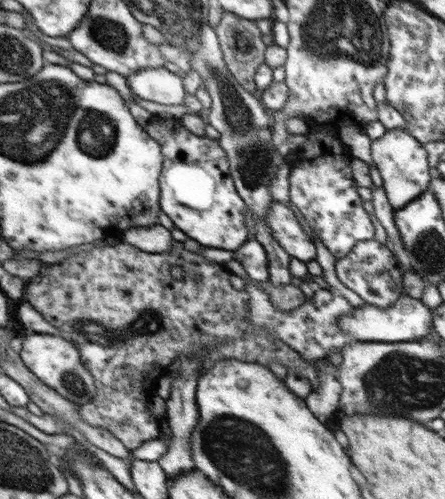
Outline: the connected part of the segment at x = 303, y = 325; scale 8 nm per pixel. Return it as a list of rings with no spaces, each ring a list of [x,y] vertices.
[[[253,279],[247,281],[244,290],[249,295],[248,322],[253,327],[263,327],[265,331],[281,338],[310,364],[329,356],[331,353],[342,354],[343,346],[355,341],[355,338],[345,335],[339,329],[339,318],[349,316],[354,309],[341,294],[327,289],[317,289],[314,302],[308,299],[301,306],[294,307],[291,311],[280,311],[276,309],[273,301],[270,301],[270,296],[258,285],[257,281],[255,282]]]

